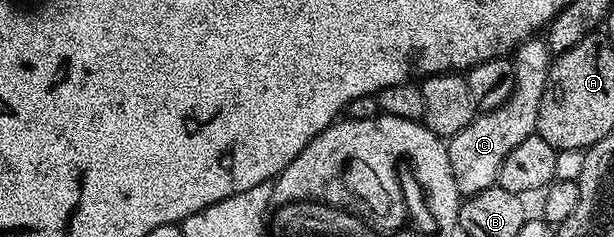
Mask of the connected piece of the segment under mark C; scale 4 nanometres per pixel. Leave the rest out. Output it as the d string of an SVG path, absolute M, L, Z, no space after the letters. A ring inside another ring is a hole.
M541 37L526 38L525 42L517 44L511 58L515 69L515 89L511 93L511 97L507 97L507 101L493 111L482 111L474 114L473 120L458 135L452 136L448 140L451 173L455 173L455 185L462 197L474 195L483 189L494 186L503 161L507 161L507 153L511 153L511 149L515 149L515 145L527 141L527 137L531 137L536 132L539 121L539 101L543 101L543 89L547 89L547 77L551 62L548 42Z

